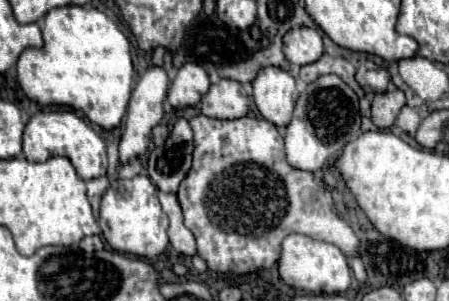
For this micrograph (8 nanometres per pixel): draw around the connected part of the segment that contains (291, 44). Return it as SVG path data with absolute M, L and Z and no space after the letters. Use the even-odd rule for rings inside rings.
M291 29L283 37L283 53L293 65L307 65L323 55L323 41L315 29Z

